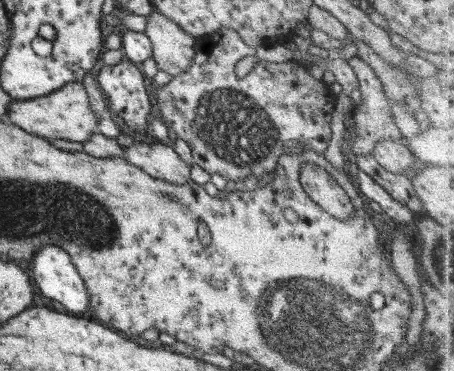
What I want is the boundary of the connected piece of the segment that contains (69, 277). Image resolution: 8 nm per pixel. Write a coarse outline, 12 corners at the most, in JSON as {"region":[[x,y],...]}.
{"region":[[43,245],[30,258],[35,286],[65,312],[88,316],[89,296],[67,252]]}

